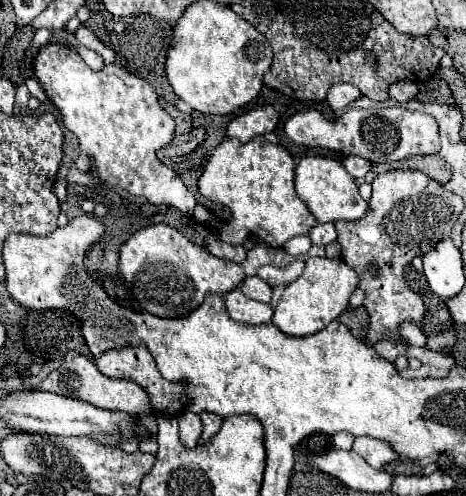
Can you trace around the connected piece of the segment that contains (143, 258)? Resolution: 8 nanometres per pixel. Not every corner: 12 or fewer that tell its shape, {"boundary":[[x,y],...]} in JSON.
{"boundary":[[170,225],[120,247],[120,277],[156,317],[186,317],[244,269]]}

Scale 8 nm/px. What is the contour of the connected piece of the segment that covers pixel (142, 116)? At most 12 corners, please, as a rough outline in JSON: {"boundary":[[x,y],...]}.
{"boundary":[[48,43],[34,75],[108,185],[192,215],[144,79]]}

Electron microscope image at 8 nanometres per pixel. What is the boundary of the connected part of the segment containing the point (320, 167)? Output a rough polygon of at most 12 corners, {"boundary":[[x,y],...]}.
{"boundary":[[302,157],[296,193],[318,219],[356,221],[368,203],[332,157]]}

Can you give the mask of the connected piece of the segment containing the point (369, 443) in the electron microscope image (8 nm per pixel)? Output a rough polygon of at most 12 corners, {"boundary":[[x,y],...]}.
{"boundary":[[356,437],[356,451],[368,465],[382,469],[398,457],[390,445]]}

